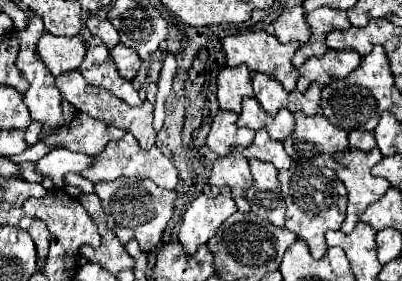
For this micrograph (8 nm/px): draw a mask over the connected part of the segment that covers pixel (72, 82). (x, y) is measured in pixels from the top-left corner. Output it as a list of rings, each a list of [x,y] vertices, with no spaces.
[[[78,69],[68,71],[68,73],[60,75],[60,77],[56,77],[56,85],[58,85],[58,89],[62,91],[64,99],[70,101],[78,111],[88,113],[88,115],[92,115],[92,117],[96,117],[96,119],[102,119],[104,123],[108,123],[108,125],[112,125],[112,127],[120,127],[120,129],[132,133],[132,135],[138,139],[140,147],[146,149],[146,151],[154,145],[154,137],[156,137],[156,131],[154,131],[154,127],[152,127],[152,111],[154,111],[154,107],[152,107],[150,101],[144,101],[140,107],[130,107],[128,103],[120,101],[120,99],[118,99],[116,95],[112,95],[110,91],[104,91],[102,87],[92,87],[92,85],[88,85],[86,79],[80,75]]]

